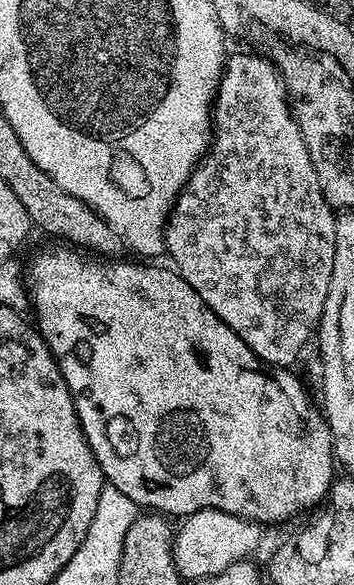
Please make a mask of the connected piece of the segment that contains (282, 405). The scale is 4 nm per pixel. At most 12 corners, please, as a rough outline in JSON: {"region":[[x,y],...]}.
{"region":[[54,245],[28,299],[139,508],[282,523],[326,416],[177,271]]}

